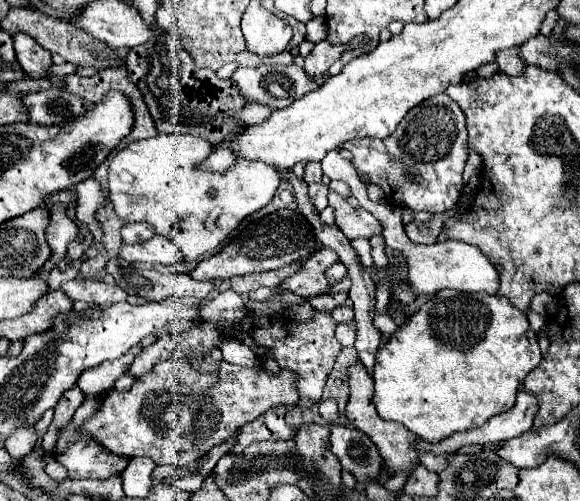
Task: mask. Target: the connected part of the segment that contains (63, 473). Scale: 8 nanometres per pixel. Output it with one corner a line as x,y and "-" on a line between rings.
47,456
47,468
45,468
45,472
47,472
51,478
55,478
55,480
67,478
67,470
65,470
53,456

